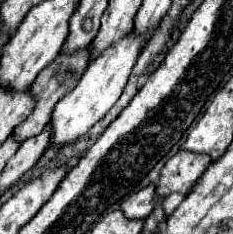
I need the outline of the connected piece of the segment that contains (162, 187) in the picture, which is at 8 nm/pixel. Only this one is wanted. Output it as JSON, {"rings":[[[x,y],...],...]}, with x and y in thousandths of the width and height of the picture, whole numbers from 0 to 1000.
{"rings":[[[764,645],[747,671],[721,679],[721,697],[687,731],[687,782],[670,808],[678,842],[721,842],[747,816],[815,816],[901,697],[901,662]]]}

